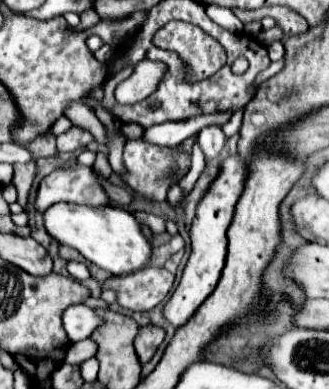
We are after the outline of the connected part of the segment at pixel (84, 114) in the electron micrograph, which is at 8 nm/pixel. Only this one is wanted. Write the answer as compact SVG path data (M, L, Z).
M71 102L71 104L65 108L65 116L67 116L75 126L81 126L81 128L91 130L91 134L95 136L95 140L97 140L99 144L105 144L105 142L107 142L103 124L101 124L99 118L95 116L95 112L89 110L87 106L83 106L83 104L79 104L79 102Z

